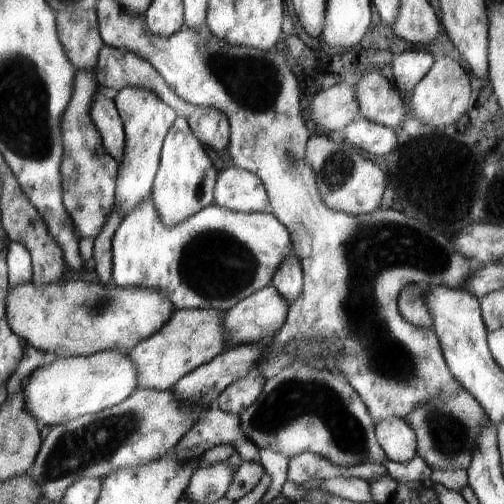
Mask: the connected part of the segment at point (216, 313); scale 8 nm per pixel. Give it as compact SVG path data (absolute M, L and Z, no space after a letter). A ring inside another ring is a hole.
M178 309L174 318L162 331L143 340L130 352L139 366L139 386L147 389L167 391L176 385L189 372L203 364L211 363L217 356L224 354L231 346L231 334L227 325L228 311L222 309Z

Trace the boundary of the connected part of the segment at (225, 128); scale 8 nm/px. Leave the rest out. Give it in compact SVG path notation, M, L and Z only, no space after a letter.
M193 107L188 114L196 136L204 144L226 150L231 145L231 118L221 110L215 108Z

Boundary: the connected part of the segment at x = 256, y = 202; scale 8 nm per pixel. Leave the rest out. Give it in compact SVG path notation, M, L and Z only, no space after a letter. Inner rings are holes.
M238 166L220 173L215 195L219 205L233 211L264 213L269 206L267 189L260 177Z

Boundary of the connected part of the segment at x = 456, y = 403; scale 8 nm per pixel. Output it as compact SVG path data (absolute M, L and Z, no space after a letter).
M460 385L457 393L444 393L417 404L403 418L416 435L415 454L424 459L432 470L467 470L477 447L480 429L487 420L486 413L471 392Z

